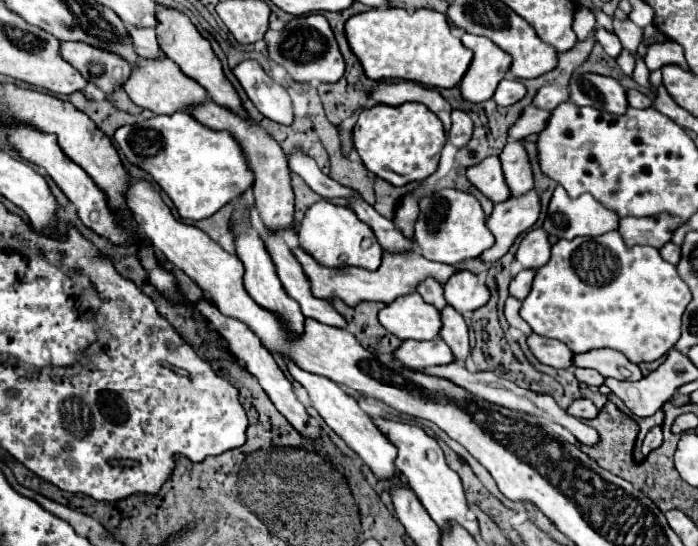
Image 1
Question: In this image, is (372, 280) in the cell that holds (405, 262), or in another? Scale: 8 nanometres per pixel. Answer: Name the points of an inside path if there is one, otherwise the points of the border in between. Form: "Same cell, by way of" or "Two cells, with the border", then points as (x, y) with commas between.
Same cell, by way of (388, 268)

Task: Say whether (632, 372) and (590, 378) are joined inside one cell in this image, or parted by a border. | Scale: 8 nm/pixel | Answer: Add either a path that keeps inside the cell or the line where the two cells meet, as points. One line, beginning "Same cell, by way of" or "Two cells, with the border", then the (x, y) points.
Two cells, with the border (574, 367), (593, 369), (594, 371), (601, 373), (605, 378)

